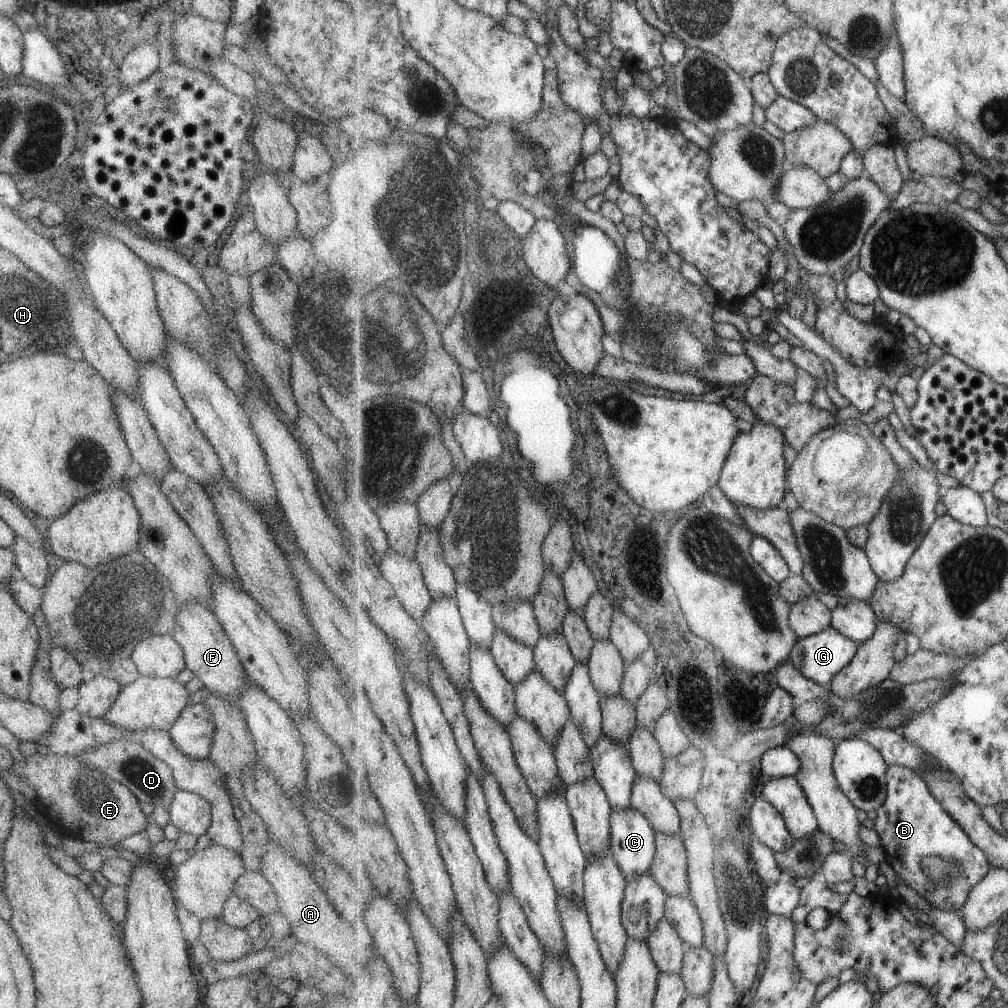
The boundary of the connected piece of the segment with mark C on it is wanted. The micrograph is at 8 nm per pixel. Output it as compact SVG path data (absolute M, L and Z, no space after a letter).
M633 806L615 807L611 820L612 850L629 882L651 870L656 854L656 831L645 814Z

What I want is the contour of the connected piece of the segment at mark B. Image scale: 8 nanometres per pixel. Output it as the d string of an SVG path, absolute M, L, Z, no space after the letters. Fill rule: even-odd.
M893 764L888 768L887 775L888 797L885 804L876 810L877 816L874 818L874 830L884 846L887 862L901 882L916 890L929 904L960 912L973 886L979 884L992 869L988 854L969 838L959 822L937 800L929 783L915 770ZM933 856L955 860L959 874L953 874L949 882L933 884L923 863L925 858Z

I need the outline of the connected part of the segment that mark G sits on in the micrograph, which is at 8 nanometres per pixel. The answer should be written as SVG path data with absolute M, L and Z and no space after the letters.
M833 625L800 639L790 660L807 678L829 684L857 656L860 645Z

